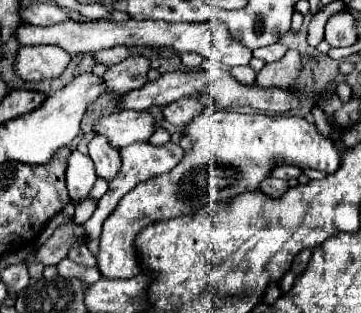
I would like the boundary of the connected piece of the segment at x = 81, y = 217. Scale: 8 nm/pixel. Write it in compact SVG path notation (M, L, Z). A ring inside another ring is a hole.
M85 198L75 208L74 222L83 224L86 222L96 209L97 202L92 198Z

